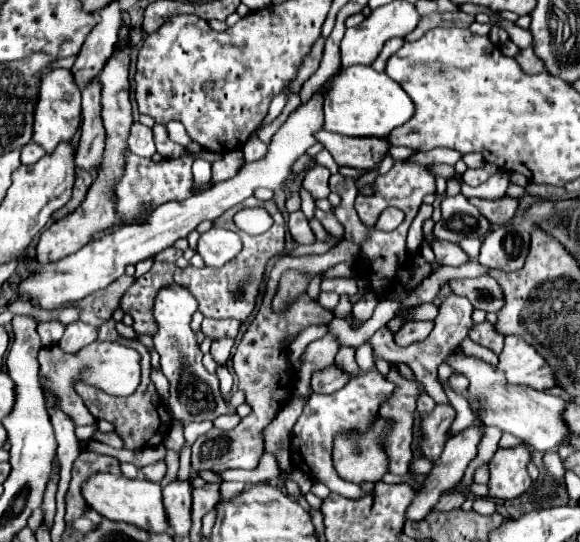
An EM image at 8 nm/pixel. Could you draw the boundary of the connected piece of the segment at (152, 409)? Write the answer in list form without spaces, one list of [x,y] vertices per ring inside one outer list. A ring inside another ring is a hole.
[[[108,320],[104,326],[100,326],[100,342],[118,342],[118,344],[130,346],[136,352],[140,352],[140,356],[142,356],[142,362],[140,362],[142,364],[142,378],[140,378],[138,390],[132,396],[118,398],[118,396],[106,396],[106,392],[102,392],[98,388],[92,388],[88,384],[86,386],[80,384],[80,388],[76,388],[76,392],[82,396],[84,404],[88,406],[90,414],[96,416],[96,420],[108,420],[108,422],[114,424],[114,430],[124,440],[126,450],[144,450],[144,448],[152,448],[152,446],[162,444],[164,438],[166,438],[166,430],[170,428],[172,418],[166,410],[166,402],[158,396],[158,392],[154,388],[154,382],[150,380],[150,354],[148,354],[146,346],[136,342],[136,340],[122,338],[114,328],[114,320]]]

